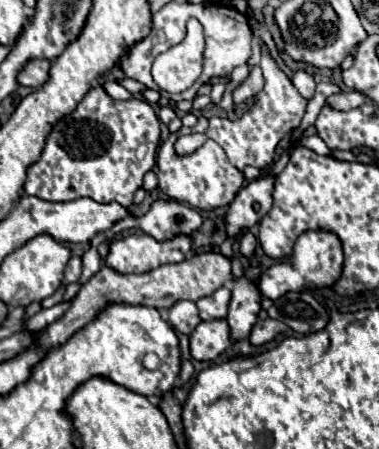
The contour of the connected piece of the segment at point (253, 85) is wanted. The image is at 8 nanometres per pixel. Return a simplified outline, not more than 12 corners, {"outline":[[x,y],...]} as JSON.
{"outline":[[251,67],[249,77],[233,89],[235,105],[263,89],[261,67]]}

